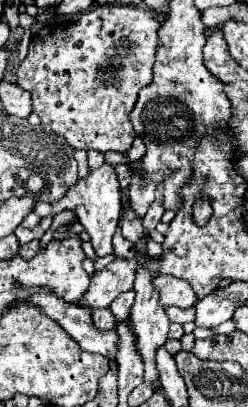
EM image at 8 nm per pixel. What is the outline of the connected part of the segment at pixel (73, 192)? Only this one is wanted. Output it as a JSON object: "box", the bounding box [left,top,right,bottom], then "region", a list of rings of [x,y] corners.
{"box":[34,162,122,256],"region":[[[104,162],[100,168],[94,168],[88,172],[86,178],[80,178],[66,194],[62,200],[54,202],[52,206],[48,202],[38,202],[38,206],[34,208],[34,212],[38,216],[48,216],[50,212],[62,212],[62,210],[72,210],[78,216],[78,222],[84,226],[84,230],[90,234],[92,238],[92,246],[96,250],[98,256],[106,256],[112,254],[112,236],[114,230],[118,226],[118,214],[122,210],[120,204],[120,184],[116,178],[116,168],[114,164]]]}

